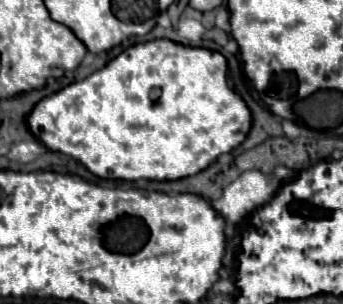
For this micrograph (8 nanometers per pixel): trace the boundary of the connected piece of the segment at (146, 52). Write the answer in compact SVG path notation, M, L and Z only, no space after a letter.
M149 40L149 42L141 42L141 44L127 48L117 58L113 58L105 68L93 72L85 80L69 84L63 90L43 98L41 102L37 102L33 106L33 110L27 114L25 122L27 122L27 128L31 130L31 134L35 138L39 138L49 150L55 150L55 152L61 152L65 156L75 158L91 174L95 174L99 178L105 178L105 180L141 180L141 178L145 178L145 180L179 180L179 178L187 178L187 176L193 176L193 174L205 170L217 156L231 152L235 146L239 146L245 140L245 136L251 128L249 108L241 100L241 96L235 94L227 86L225 72L227 72L227 62L219 52L211 52L205 48L189 48L183 44L175 44L171 40Z

